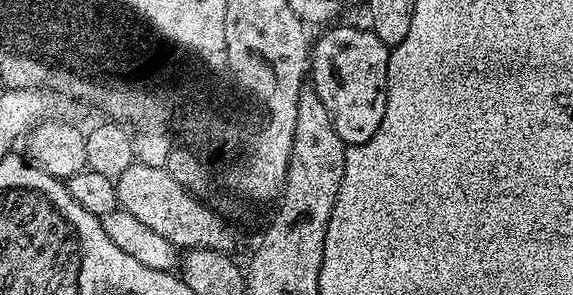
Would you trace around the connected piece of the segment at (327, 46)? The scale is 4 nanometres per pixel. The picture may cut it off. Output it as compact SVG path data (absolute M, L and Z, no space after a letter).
M337 26L329 30L321 39L311 46L311 88L319 96L319 100L327 108L331 120L335 124L335 132L344 140L346 147L358 146L375 132L379 132L379 124L383 124L383 112L387 112L387 64L390 47L373 34L372 29L360 30L357 26Z

